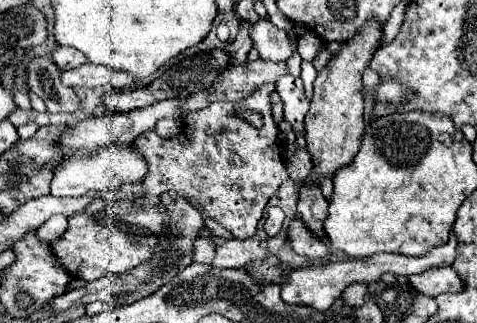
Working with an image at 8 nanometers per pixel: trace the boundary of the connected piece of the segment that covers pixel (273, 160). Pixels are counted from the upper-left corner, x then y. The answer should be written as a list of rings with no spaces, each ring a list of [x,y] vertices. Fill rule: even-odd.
[[[266,84],[264,88],[260,88],[260,92],[242,98],[238,102],[214,102],[202,110],[196,112],[188,112],[186,114],[186,122],[182,126],[182,132],[176,138],[161,138],[156,132],[144,132],[140,134],[134,142],[138,146],[138,150],[144,154],[144,158],[150,164],[150,172],[144,178],[144,182],[140,184],[128,184],[124,188],[120,188],[120,194],[116,194],[116,200],[126,198],[132,200],[134,208],[154,208],[156,204],[160,204],[160,196],[164,192],[174,190],[176,194],[184,196],[186,200],[190,200],[196,208],[204,210],[204,214],[216,222],[220,222],[226,230],[230,230],[234,234],[234,238],[238,240],[246,240],[250,236],[254,236],[258,220],[262,218],[262,210],[266,208],[270,196],[280,188],[280,184],[284,180],[288,180],[288,172],[286,172],[286,164],[284,164],[284,142],[280,140],[280,130],[272,120],[272,104],[270,104],[270,94],[274,92],[274,84]],[[238,108],[248,108],[248,110],[256,110],[260,114],[264,114],[266,124],[262,128],[252,128],[248,122],[244,122],[242,118],[232,116],[232,110]]]

